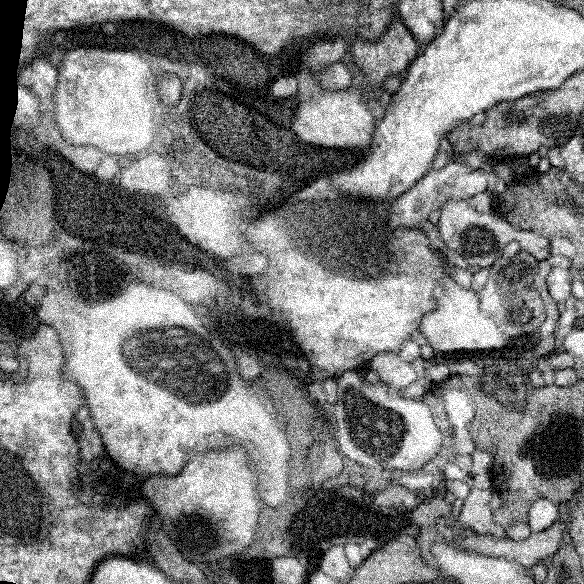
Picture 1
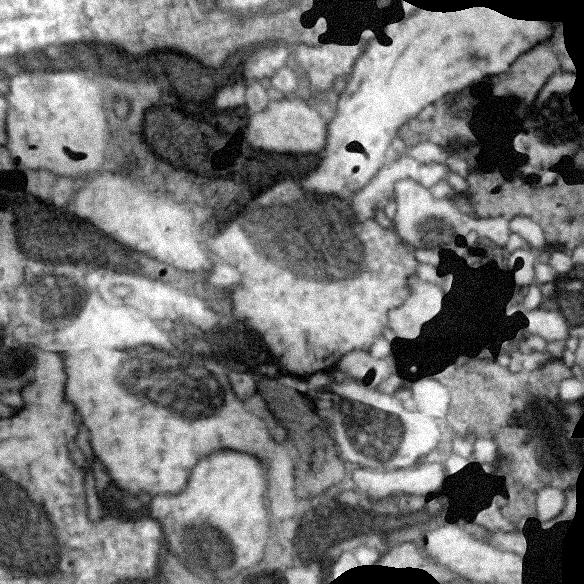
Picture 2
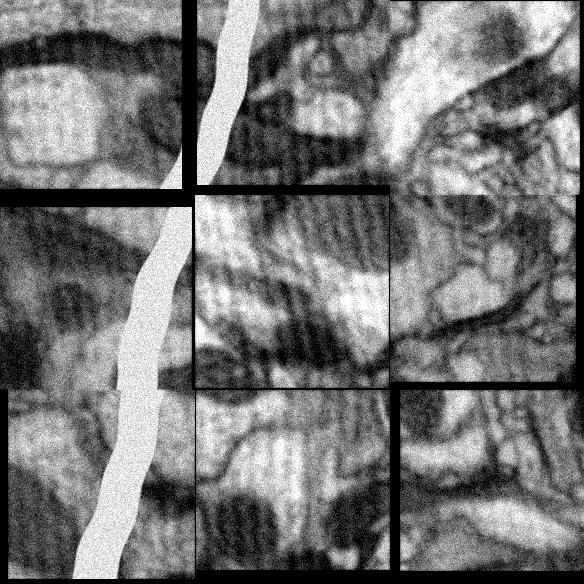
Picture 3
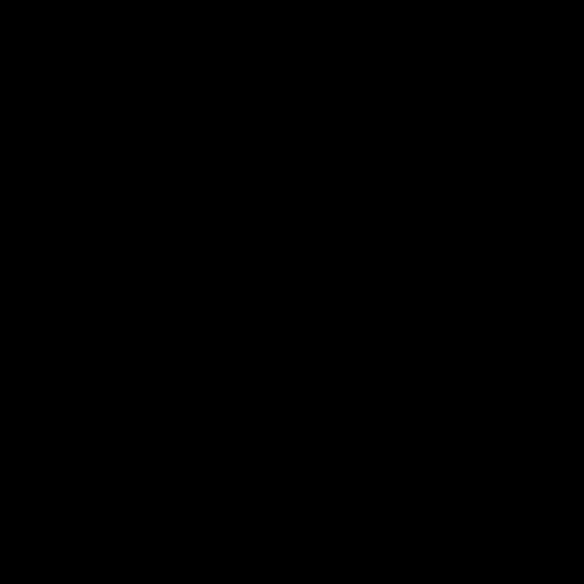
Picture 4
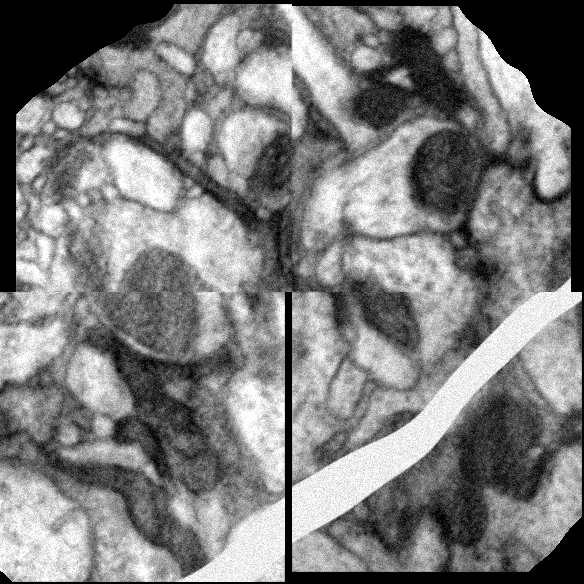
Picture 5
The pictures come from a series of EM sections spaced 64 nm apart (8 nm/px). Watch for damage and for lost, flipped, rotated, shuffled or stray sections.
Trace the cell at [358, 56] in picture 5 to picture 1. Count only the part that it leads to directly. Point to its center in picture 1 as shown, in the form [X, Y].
[334, 563]

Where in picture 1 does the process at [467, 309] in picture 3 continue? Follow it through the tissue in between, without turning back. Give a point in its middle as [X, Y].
[456, 325]

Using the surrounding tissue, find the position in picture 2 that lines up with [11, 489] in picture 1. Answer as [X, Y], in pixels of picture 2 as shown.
[17, 521]

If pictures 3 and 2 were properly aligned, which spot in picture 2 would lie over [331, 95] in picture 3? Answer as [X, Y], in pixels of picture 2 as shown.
[296, 112]

